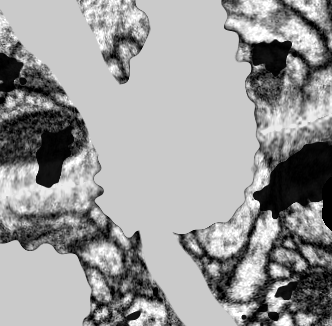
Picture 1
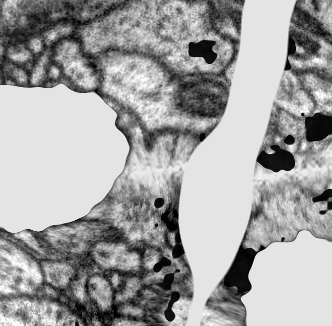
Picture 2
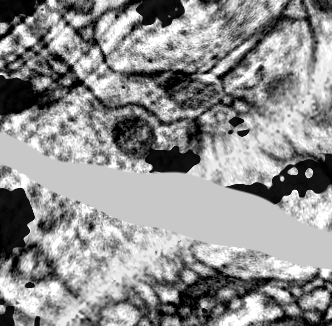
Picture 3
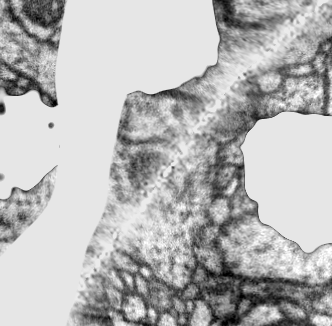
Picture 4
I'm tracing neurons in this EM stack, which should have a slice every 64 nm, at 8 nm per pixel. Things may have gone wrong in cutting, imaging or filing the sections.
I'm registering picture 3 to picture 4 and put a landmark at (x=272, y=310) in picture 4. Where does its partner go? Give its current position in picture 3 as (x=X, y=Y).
(x=266, y=304)

